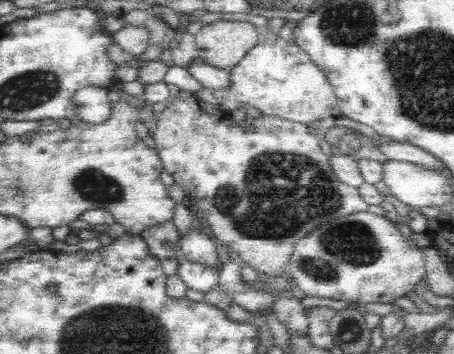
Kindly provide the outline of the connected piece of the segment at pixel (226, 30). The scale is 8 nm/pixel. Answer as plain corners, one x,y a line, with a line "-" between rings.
223,21
205,25
194,36
202,64
231,72
257,45
259,31
247,21

